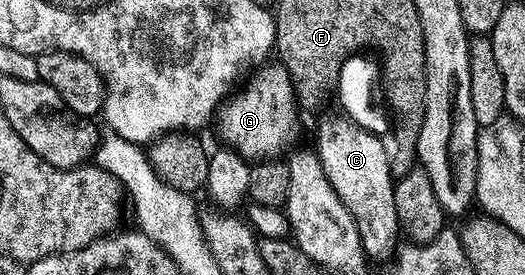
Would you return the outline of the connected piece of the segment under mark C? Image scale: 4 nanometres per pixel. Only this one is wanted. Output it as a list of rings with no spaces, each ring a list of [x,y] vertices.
[[[346,115],[323,117],[315,129],[313,148],[321,159],[321,167],[337,191],[337,199],[345,203],[357,231],[361,235],[363,252],[368,258],[390,258],[401,241],[397,207],[393,203],[395,181],[391,171],[389,149],[383,146],[384,138],[362,129]]]

